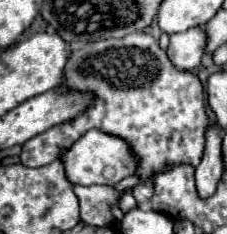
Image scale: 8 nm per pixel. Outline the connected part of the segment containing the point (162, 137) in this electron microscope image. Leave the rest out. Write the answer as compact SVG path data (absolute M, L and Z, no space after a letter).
M135 31L121 39L85 43L73 49L63 71L61 87L67 91L89 89L93 93L91 105L73 121L59 123L29 139L19 155L23 165L43 167L53 163L61 149L69 149L73 141L77 141L89 129L99 129L107 135L123 139L137 157L135 175L141 179L141 183L137 183L131 191L137 207L143 207L145 203L149 205L151 195L155 193L153 181L167 167L199 165L207 129L203 85L193 73L177 71L151 35Z

